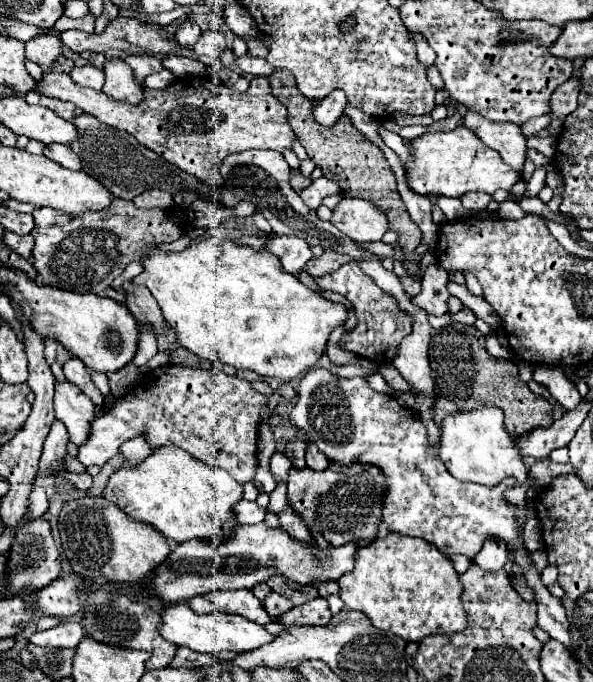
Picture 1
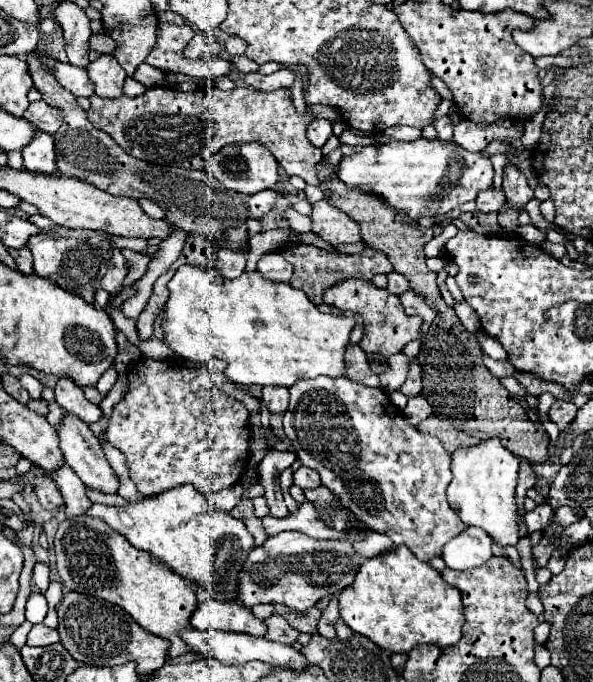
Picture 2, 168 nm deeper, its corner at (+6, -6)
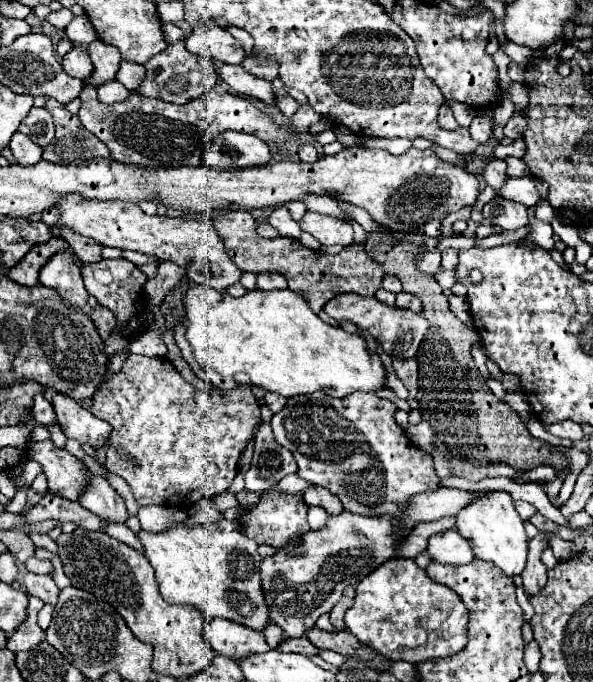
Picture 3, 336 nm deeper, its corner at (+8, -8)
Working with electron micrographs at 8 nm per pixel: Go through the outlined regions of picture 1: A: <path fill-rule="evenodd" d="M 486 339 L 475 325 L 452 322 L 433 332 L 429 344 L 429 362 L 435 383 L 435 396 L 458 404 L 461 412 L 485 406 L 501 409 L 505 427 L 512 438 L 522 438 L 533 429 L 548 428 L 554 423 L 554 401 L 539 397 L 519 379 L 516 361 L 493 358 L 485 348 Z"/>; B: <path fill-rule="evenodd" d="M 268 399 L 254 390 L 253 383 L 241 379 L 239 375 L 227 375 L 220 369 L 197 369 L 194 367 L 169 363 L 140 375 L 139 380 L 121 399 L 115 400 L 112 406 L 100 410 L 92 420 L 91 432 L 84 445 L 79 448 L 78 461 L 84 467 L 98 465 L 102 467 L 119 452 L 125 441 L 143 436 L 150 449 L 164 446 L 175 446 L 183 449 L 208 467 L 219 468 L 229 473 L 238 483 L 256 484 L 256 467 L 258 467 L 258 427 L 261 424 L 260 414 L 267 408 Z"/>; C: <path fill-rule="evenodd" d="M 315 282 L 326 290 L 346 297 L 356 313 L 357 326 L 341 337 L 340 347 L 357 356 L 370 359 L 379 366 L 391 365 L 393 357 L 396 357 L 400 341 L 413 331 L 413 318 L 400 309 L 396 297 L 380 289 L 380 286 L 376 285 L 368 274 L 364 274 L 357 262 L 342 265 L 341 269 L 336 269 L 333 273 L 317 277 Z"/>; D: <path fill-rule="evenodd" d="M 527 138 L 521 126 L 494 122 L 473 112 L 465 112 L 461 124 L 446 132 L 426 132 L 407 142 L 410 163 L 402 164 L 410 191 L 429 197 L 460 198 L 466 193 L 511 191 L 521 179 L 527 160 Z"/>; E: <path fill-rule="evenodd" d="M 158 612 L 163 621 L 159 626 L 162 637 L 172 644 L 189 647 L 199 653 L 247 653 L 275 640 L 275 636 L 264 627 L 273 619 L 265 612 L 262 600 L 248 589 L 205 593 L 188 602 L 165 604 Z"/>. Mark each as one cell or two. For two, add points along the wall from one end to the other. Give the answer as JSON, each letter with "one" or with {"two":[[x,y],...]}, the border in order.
{"A":"one","B":"one","C":"one","D":{"two":[[462,122],[485,144],[493,148],[520,176]]},"E":{"two":[[188,602],[187,604],[197,614],[208,614],[211,612],[239,614],[263,626]]}}

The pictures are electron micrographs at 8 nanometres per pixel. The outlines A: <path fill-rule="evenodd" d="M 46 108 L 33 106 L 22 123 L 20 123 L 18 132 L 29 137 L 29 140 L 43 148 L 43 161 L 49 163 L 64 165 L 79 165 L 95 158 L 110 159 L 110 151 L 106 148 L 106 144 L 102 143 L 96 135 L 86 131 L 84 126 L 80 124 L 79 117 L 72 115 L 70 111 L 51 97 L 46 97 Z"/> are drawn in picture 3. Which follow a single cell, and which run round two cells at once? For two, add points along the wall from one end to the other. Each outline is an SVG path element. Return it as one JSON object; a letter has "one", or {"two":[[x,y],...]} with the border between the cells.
{"A":{"two":[[47,107],[52,117],[54,134],[53,138],[44,148]]}}

